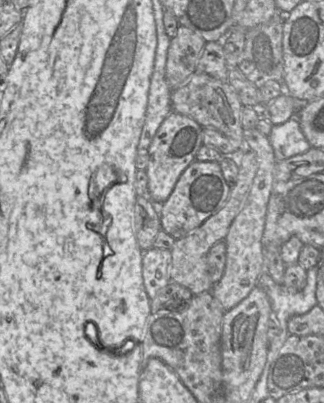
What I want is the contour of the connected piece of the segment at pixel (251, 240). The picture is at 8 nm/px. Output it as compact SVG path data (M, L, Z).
M257 128L244 129L244 146L253 151L258 159L258 170L253 180L249 196L239 214L233 220L226 242L226 265L222 278L214 284L211 293L221 303L225 311L233 308L246 298L258 285L261 274L265 271L264 247L262 237L265 227L268 202L273 188L277 159L269 137Z

